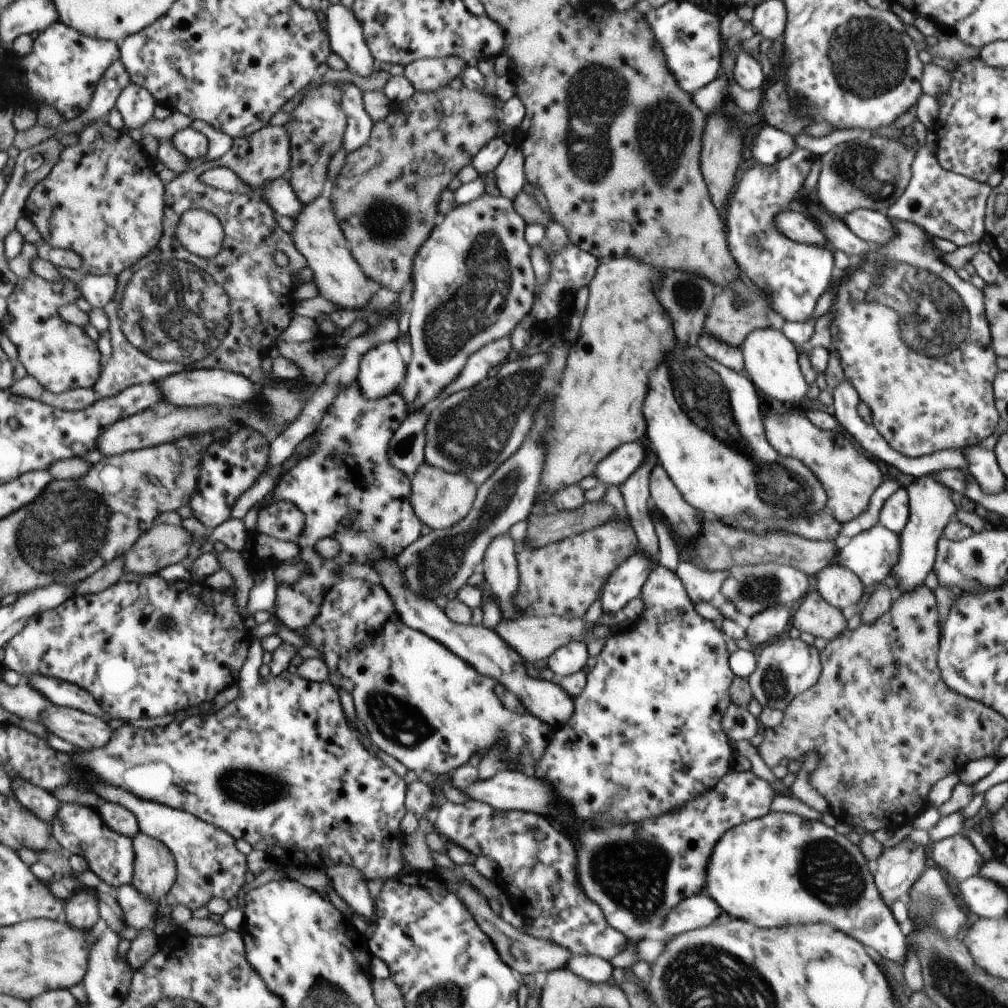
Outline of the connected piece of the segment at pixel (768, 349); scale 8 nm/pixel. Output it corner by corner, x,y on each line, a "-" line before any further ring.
767,327
753,331
739,348
744,362
744,372
755,382
761,392
790,408
800,407
808,394
808,381
803,376
802,366
798,366
798,352
795,345
782,332

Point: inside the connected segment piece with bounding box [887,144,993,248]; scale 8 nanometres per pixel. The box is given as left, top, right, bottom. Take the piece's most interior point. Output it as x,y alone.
942,204

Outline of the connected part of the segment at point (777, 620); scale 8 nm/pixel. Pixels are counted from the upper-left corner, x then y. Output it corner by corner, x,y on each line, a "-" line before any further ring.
777,605
751,618
746,638
753,648
771,643
774,638
784,633
791,622
789,611
787,607

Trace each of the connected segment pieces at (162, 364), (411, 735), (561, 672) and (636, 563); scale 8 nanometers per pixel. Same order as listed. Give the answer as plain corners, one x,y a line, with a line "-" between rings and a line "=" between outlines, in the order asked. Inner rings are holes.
271,126
256,132
250,137
241,137
234,140
234,144
230,151
222,155
219,159
212,162
201,162
199,168
195,170
188,171
179,176
177,180
174,180
170,185
166,186
166,234
164,239
160,242
160,245
153,252
148,254
140,263
135,266
128,268
122,272
122,275
118,276
119,286
117,291
116,300
112,300
106,308
106,314
110,318
110,335
112,336
113,344
113,354
105,368
103,369
103,376
100,378
98,384
94,388
95,392
100,393
104,399
112,399
113,397
118,397
122,392
128,391
136,385
148,385
156,384
160,385
165,382
169,377
173,375
180,375
182,372
190,371
192,369
223,369
229,372
239,373
250,378
256,385
260,388
270,387
273,383
276,385
282,385
286,380
278,377
276,372
272,370
270,373
264,370
264,359
270,355
270,351
273,347
277,347
280,342
280,338
288,331
290,324
295,320
294,312
299,302
299,297
294,296
294,290
297,290
296,284
294,284
294,274
300,272
302,268
309,266
307,257
304,256
302,252
296,247
295,238
284,232
284,228
280,226
278,218
276,218
276,213
278,213
271,202
267,200
265,194
265,187
269,183
274,183
282,178
290,178
291,167
293,164
293,143
286,126
-
217,167
230,167
234,170
247,184
250,184
252,188
251,194
241,194
241,193
228,193
224,190
212,187
211,185
205,184
203,182
203,175
212,168
-
192,209
205,209
206,211
216,214
220,221
225,225
225,230
227,233
227,240
225,243
225,250
216,258
212,260
207,260
201,258
200,256
194,255
190,250
187,250
175,236
175,231
178,229
178,222
182,220
184,212
-
283,251
287,254
290,259
290,264
287,267
282,268
278,266
278,262
274,262
274,252
=
344,580
340,581
333,587
325,596
324,603
322,604
320,615
314,620
314,623
301,630
302,636
305,637
307,644
314,649
318,649
323,653
323,658
330,668
330,682
333,683
339,689
344,689
352,695
354,701
354,707
356,708
356,716
360,721
364,723
368,736
370,737
369,743
374,749
385,757
386,759
393,761
403,771
412,771
418,775
424,772
432,772
436,774
438,778
446,774
448,771
452,772
456,768
464,765
464,762
469,762
468,758
478,752
481,756
491,750
491,747
498,741
504,741
508,748
508,756
505,751
505,762
508,759
512,759
515,763
519,764
519,770
532,772
536,762
543,756
548,744
555,737
554,728
548,725
546,722
539,720
538,717
534,717
530,713
516,714
516,712
508,712
500,700
496,698
494,694
494,686
496,686
496,680
490,678
490,676
484,676
483,673
478,672
478,669
468,661
464,661
458,654
452,653
446,645
439,644
436,640
428,637
426,633
422,633
412,629
407,624
404,624
402,618
398,614
398,610
395,609
395,604
390,598
390,594
384,592
384,588
381,585
368,584
366,580
-
527,750
529,754
523,757
522,752
=
573,641
555,651
547,659
547,666
558,676
568,677
583,671
588,657
586,644
=
638,548
637,552
610,576
603,588
600,597
603,612
618,613
628,602
639,598
643,585
647,583
654,568
656,565
648,561

